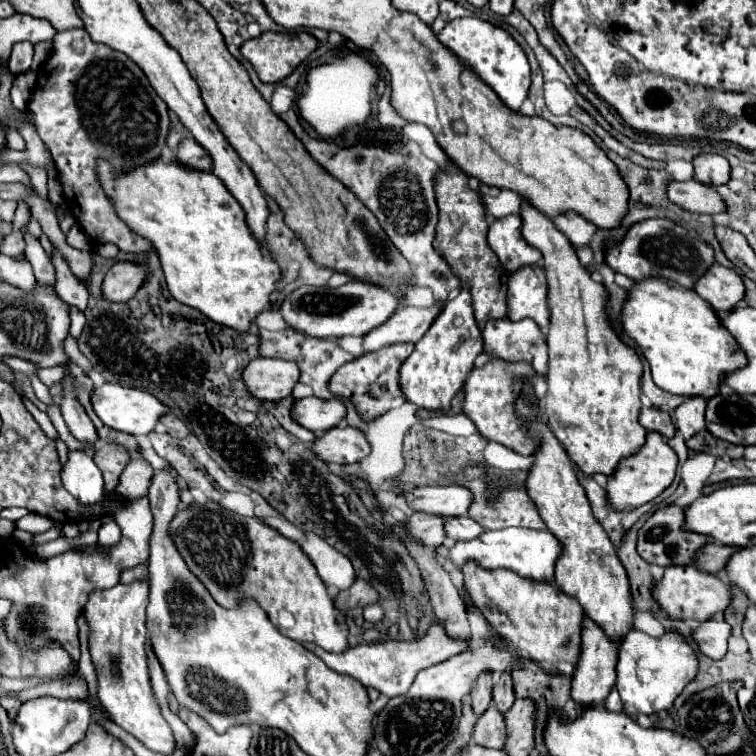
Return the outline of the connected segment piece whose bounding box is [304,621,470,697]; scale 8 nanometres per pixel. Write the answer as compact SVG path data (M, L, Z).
M432 623L426 631L424 637L420 639L412 639L412 641L394 641L394 639L386 639L382 643L366 643L366 645L358 645L358 647L350 647L348 651L336 655L336 653L324 653L320 647L312 645L312 643L304 643L306 649L314 651L330 669L356 677L364 687L374 687L380 693L384 693L386 697L398 697L404 695L410 685L414 683L418 671L432 667L436 663L442 663L462 651L466 651L470 647L470 639L454 639L446 633L442 623Z

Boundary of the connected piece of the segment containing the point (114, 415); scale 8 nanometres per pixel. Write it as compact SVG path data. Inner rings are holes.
M104 383L102 387L94 389L92 405L94 405L96 415L108 427L130 433L130 435L148 435L150 431L154 431L160 417L164 417L168 413L168 407L162 401L158 401L154 395L150 395L146 391L130 389L130 387L120 387L120 385L114 385L114 383Z

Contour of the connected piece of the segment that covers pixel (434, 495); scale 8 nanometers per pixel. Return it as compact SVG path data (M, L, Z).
M462 485L416 487L414 491L406 493L406 497L414 511L434 515L452 515L452 517L466 515L472 505L472 493Z

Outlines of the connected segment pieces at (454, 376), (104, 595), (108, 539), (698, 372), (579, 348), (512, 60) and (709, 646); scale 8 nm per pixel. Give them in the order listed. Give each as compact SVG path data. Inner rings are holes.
M464 287L454 299L446 301L444 311L434 319L426 335L416 343L412 355L400 367L400 391L406 401L426 411L448 411L452 397L464 387L474 359L480 355L480 329L474 321L472 297Z
M134 581L130 585L118 583L112 589L94 591L84 609L84 617L90 629L88 649L98 679L98 699L112 715L112 721L132 733L148 749L170 755L174 751L174 737L152 695L148 659L144 651L144 643L148 637L146 605L148 581ZM98 667L104 669L104 675L98 673Z
M106 521L98 531L98 543L114 543L120 539L120 527L114 521Z
M646 279L628 291L622 311L626 335L642 349L650 363L654 383L684 397L710 399L718 393L720 383L732 371L742 369L748 359L732 333L720 323L718 313L692 289L666 279Z
M522 199L520 219L522 237L544 255L550 293L548 425L584 475L612 475L618 459L636 453L646 439L646 431L638 423L642 361L612 329L606 315L608 291L580 265L568 237L526 199Z
M460 17L446 23L446 27L438 33L438 39L446 47L450 47L460 59L468 61L472 69L480 75L480 79L484 79L510 109L520 109L520 105L528 97L528 89L532 83L530 63L524 49L514 41L508 31L478 17Z
M704 621L696 631L694 639L700 651L712 659L722 659L728 651L728 637L732 635L732 627L726 621Z

